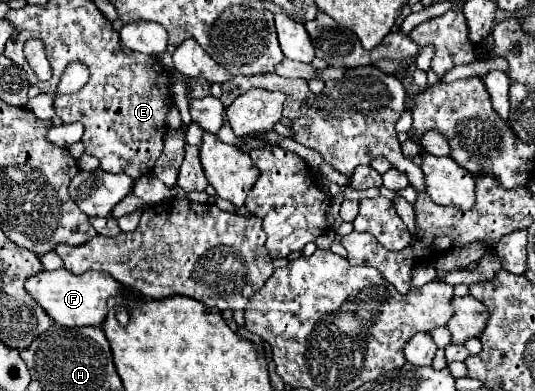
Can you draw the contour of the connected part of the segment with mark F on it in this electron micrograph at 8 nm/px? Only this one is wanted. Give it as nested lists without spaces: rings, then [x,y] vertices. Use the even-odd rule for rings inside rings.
[[[60,268],[60,270],[54,270],[54,272],[42,272],[42,274],[36,274],[36,276],[28,278],[26,280],[26,292],[30,296],[34,296],[34,300],[40,302],[40,306],[50,314],[50,318],[56,324],[70,326],[70,328],[72,326],[102,326],[102,322],[106,318],[106,312],[108,312],[106,300],[110,296],[128,298],[128,308],[126,306],[116,308],[120,324],[124,326],[130,320],[130,306],[142,296],[142,294],[134,292],[132,288],[122,286],[118,280],[114,280],[106,272],[84,272],[84,274],[76,276],[66,268]]]

